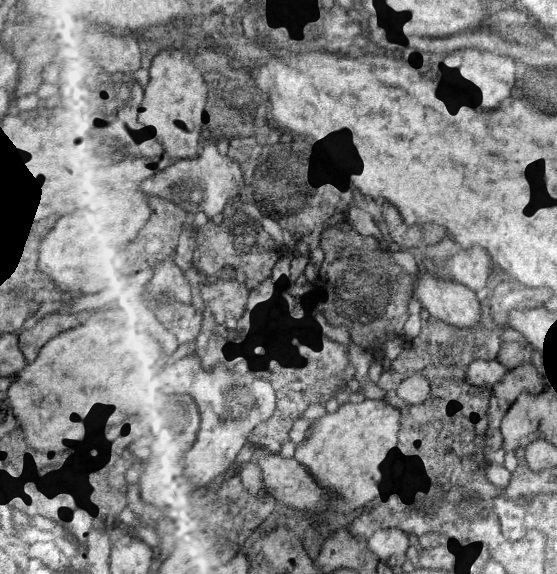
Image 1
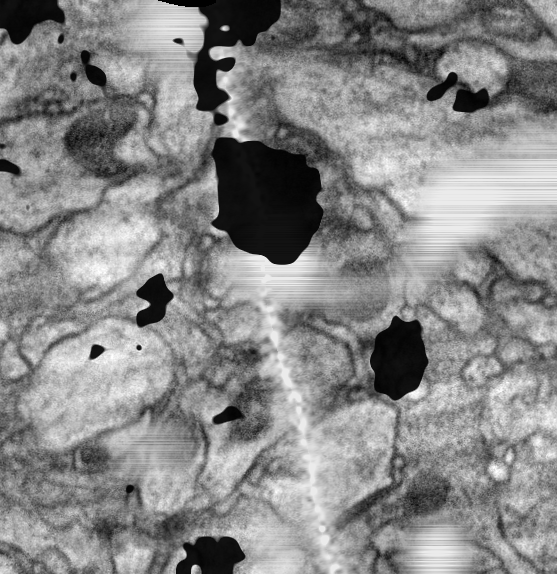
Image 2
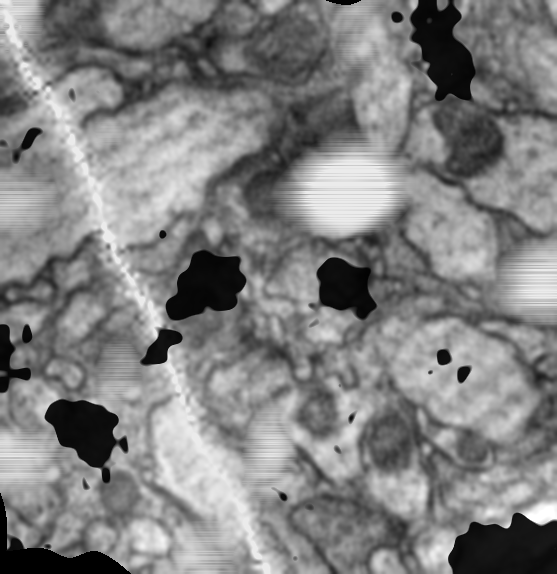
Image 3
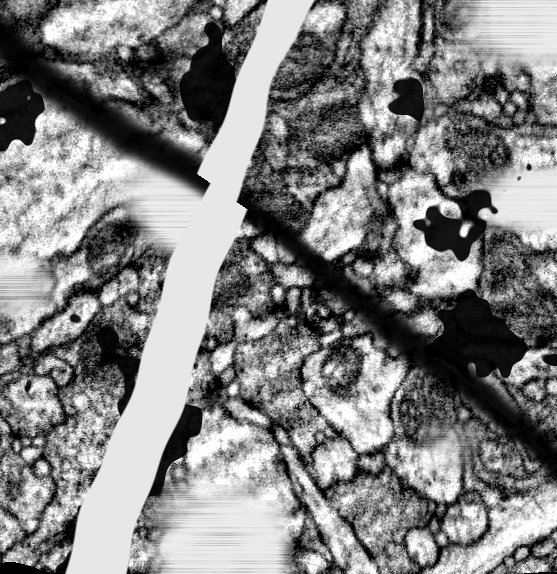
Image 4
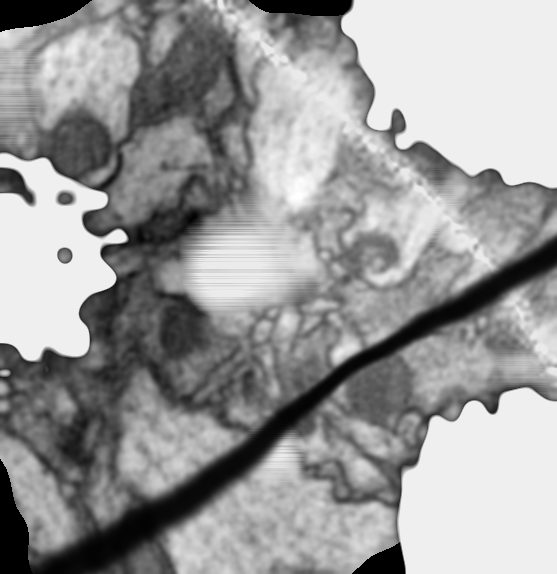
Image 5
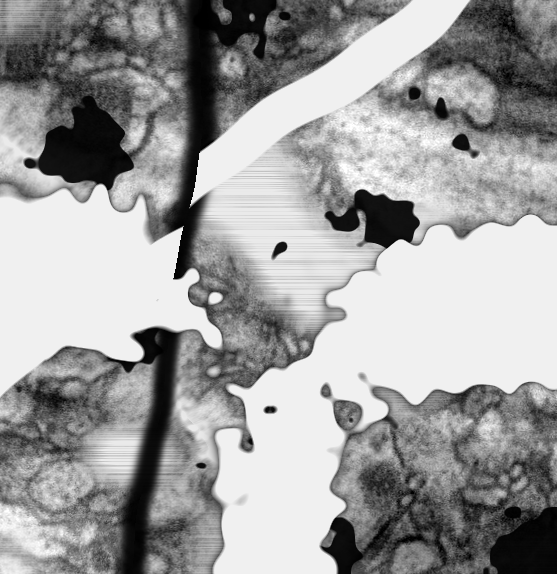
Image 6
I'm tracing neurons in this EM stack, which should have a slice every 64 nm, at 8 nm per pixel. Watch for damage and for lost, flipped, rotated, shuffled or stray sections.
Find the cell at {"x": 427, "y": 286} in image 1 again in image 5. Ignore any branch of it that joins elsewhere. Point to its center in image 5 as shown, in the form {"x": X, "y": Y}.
{"x": 374, "y": 439}

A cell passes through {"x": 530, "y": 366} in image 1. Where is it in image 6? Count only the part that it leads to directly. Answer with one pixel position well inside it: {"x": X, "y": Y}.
{"x": 489, "y": 449}

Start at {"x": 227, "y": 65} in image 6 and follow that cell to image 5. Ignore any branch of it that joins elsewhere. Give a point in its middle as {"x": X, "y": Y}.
{"x": 94, "y": 356}

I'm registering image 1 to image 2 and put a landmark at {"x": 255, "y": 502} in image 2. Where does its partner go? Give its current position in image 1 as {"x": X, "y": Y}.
{"x": 248, "y": 480}

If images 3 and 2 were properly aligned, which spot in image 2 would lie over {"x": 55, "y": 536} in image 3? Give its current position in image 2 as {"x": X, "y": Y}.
{"x": 491, "y": 535}

